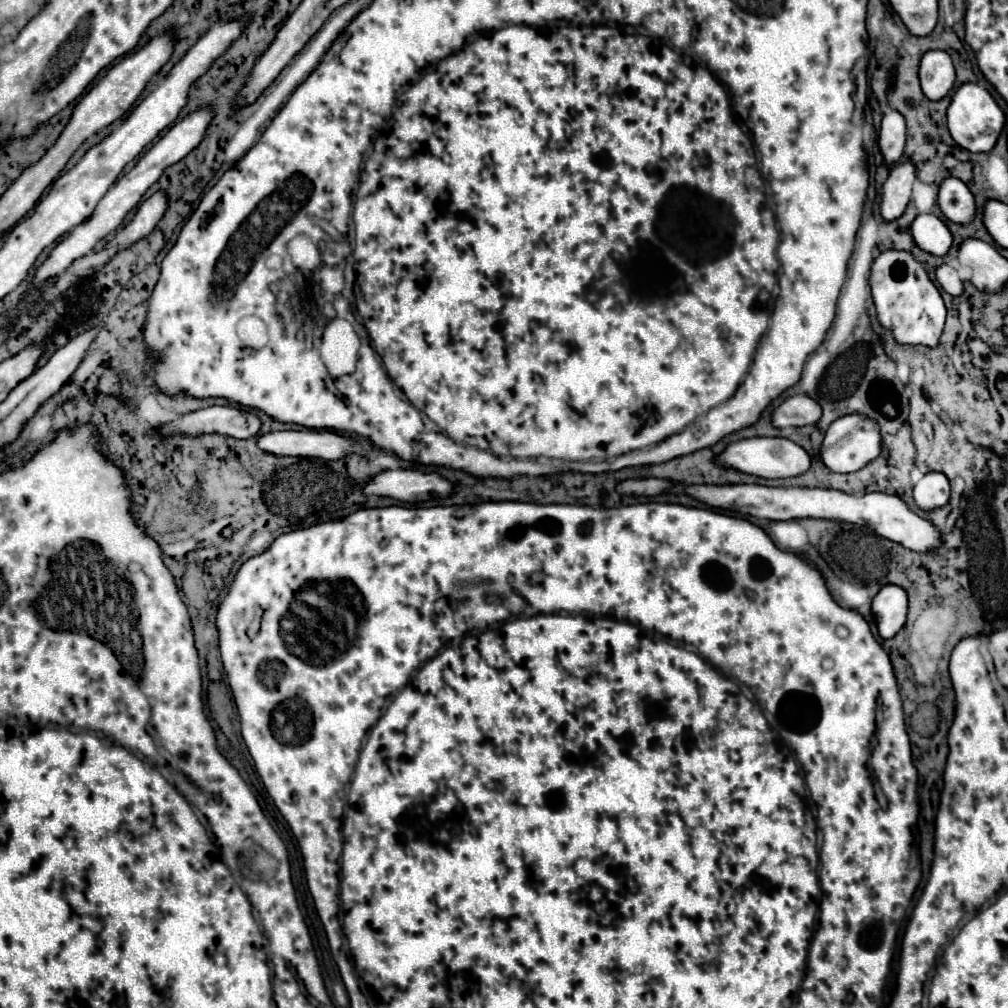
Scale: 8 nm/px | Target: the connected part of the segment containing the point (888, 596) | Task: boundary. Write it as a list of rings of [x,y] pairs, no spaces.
[[[886,584],[872,600],[872,612],[876,616],[878,632],[882,638],[892,638],[898,634],[908,616],[908,594],[902,586]]]

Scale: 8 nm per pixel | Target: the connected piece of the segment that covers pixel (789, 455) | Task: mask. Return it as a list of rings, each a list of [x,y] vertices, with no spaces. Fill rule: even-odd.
[[[750,438],[730,444],[718,458],[718,464],[728,464],[730,468],[746,474],[754,474],[760,478],[790,478],[800,476],[810,470],[808,452],[788,438]]]

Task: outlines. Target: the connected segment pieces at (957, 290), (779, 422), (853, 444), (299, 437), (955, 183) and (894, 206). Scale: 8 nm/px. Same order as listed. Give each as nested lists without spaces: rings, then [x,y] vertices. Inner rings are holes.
[[[942,264],[940,268],[936,268],[936,280],[950,296],[962,296],[964,294],[964,284],[952,266]]]
[[[806,394],[792,396],[784,400],[774,412],[772,422],[778,428],[790,428],[790,426],[808,426],[816,424],[822,416],[822,408],[816,400],[812,400]]]
[[[848,414],[830,424],[822,442],[820,456],[832,472],[856,472],[866,464],[870,464],[872,460],[876,460],[880,452],[882,452],[882,434],[878,422],[862,414]]]
[[[288,430],[288,432],[270,432],[260,436],[258,448],[276,456],[338,460],[350,452],[352,442],[336,432]]]
[[[946,178],[938,192],[942,214],[956,224],[970,224],[976,216],[976,202],[968,186],[958,178]]]
[[[904,160],[892,168],[892,172],[882,188],[880,214],[884,220],[890,222],[904,214],[904,210],[912,198],[914,182],[916,182],[916,166],[912,160]]]

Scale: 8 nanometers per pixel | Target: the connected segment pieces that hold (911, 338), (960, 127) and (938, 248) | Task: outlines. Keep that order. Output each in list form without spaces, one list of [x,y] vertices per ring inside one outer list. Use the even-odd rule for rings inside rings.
[[[886,250],[872,264],[870,286],[878,310],[878,320],[884,328],[892,330],[896,342],[926,344],[930,348],[938,346],[938,338],[946,320],[946,306],[940,290],[936,290],[936,286],[932,284],[924,262],[920,262],[912,252],[906,250]],[[922,308],[928,308],[930,312],[924,312]]]
[[[962,84],[956,94],[952,96],[952,102],[948,106],[948,128],[956,144],[970,152],[990,152],[994,144],[998,142],[1002,128],[1006,126],[1006,116],[992,98],[988,90],[984,90],[978,84]]]
[[[920,214],[912,224],[912,236],[922,250],[934,256],[946,256],[952,248],[948,226],[934,214]]]

